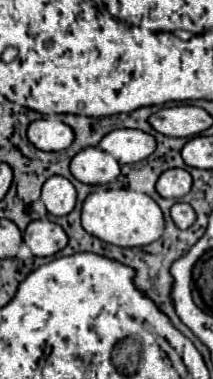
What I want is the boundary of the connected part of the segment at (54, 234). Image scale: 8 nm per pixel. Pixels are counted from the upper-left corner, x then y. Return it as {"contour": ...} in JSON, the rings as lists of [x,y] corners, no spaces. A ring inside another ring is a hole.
{"contour":[[[46,217],[32,221],[24,231],[24,243],[36,257],[50,257],[68,245],[68,235],[58,223]]]}

